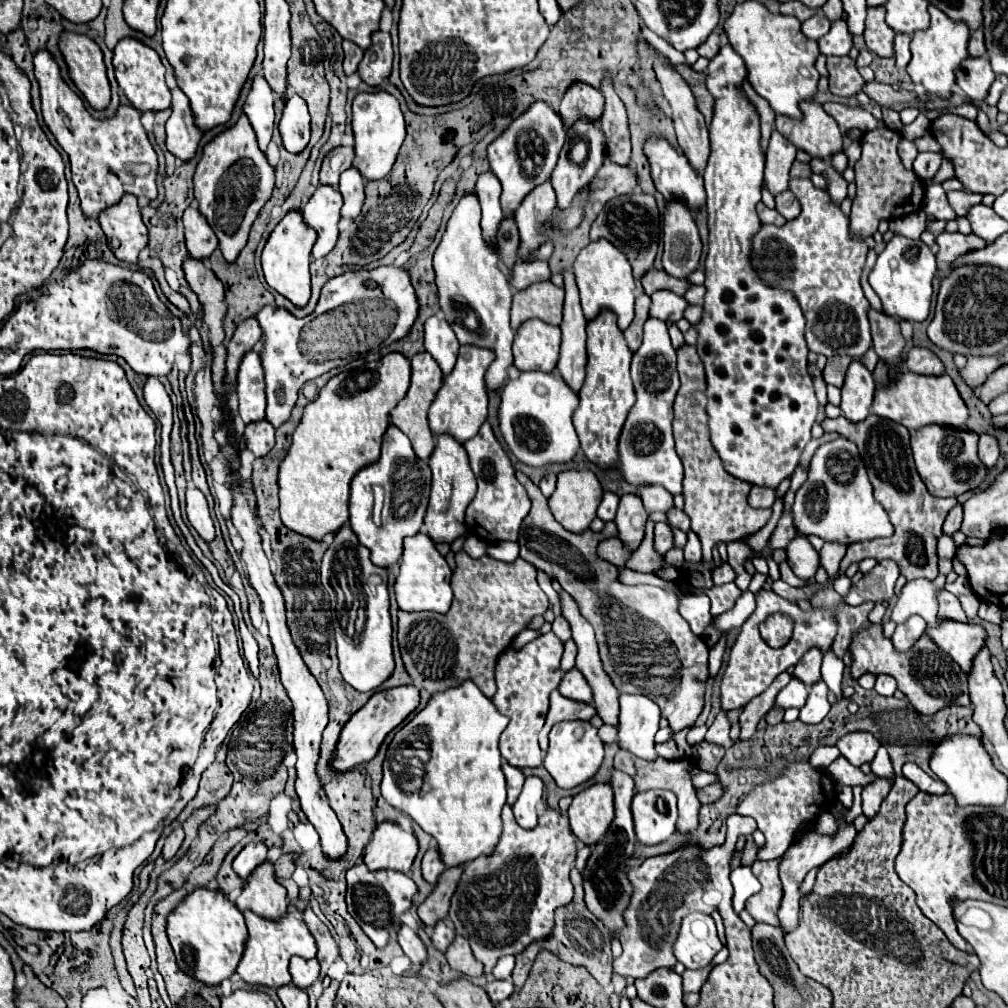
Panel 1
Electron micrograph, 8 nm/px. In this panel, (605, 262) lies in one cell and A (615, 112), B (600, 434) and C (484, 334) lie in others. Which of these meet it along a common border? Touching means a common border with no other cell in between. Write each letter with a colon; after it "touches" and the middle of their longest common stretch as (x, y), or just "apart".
A: apart
B: touches (611, 311)
C: apart

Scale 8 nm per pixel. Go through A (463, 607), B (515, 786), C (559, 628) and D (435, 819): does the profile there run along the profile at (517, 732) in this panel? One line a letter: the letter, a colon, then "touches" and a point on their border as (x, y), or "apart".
A: touches (494, 670)
B: touches (511, 764)
C: touches (557, 637)
D: touches (503, 730)

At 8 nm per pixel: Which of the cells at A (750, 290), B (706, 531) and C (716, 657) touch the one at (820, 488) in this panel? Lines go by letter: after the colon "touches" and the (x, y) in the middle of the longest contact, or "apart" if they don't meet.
A: touches (803, 450)
B: apart
C: apart

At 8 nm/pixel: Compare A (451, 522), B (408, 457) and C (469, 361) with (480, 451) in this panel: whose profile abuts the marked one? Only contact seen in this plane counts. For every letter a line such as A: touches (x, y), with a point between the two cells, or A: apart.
A: touches (476, 487)
B: apart
C: touches (475, 434)

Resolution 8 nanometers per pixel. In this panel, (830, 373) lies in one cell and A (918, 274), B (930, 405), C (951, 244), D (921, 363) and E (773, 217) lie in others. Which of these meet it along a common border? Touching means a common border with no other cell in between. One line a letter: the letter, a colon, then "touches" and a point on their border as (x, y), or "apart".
A: apart
B: apart
C: apart
D: apart
E: apart

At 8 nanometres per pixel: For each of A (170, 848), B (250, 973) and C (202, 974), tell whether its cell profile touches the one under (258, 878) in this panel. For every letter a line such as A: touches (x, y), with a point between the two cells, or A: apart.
A: apart
B: touches (264, 917)
C: touches (237, 908)

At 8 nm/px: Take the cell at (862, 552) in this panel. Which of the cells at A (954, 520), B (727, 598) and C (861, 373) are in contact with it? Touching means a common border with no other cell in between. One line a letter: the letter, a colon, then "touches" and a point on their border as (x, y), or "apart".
A: touches (946, 518)
B: apart
C: touches (854, 421)

